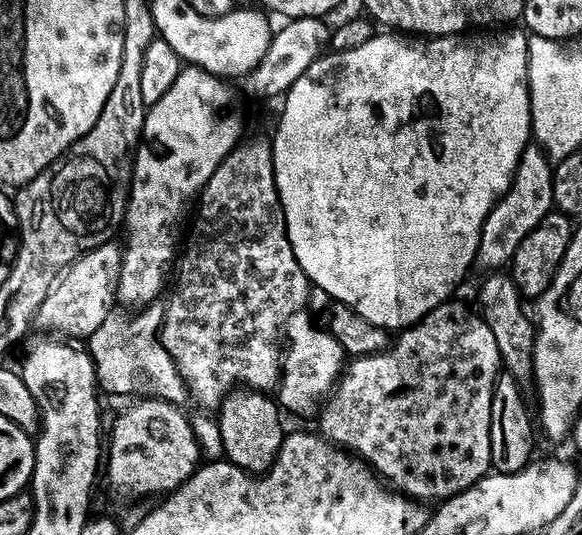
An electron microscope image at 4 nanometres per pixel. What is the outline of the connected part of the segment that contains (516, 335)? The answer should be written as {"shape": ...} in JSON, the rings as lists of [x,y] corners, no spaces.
{"shape":[[[491,271],[484,277],[487,278],[479,285],[477,312],[489,327],[489,331],[493,331],[493,340],[497,342],[502,368],[520,383],[530,382],[533,377],[535,325],[523,310],[524,302],[521,300],[519,288],[516,287],[515,280],[503,271]]]}

